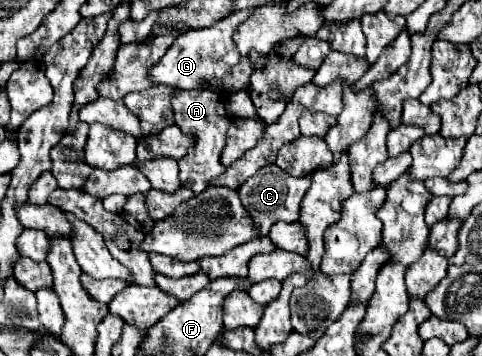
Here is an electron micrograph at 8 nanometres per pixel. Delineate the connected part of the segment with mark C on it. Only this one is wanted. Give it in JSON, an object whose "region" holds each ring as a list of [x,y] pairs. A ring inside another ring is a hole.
{"region":[[[277,165],[263,167],[261,171],[251,175],[243,183],[243,187],[239,189],[239,199],[243,201],[243,207],[247,209],[247,213],[251,213],[251,219],[255,221],[255,227],[259,229],[259,237],[265,237],[269,233],[271,225],[277,221],[285,221],[285,223],[299,221],[301,201],[307,193],[309,185],[311,185],[311,177],[295,179],[295,177],[283,173],[283,169],[279,169]]]}

